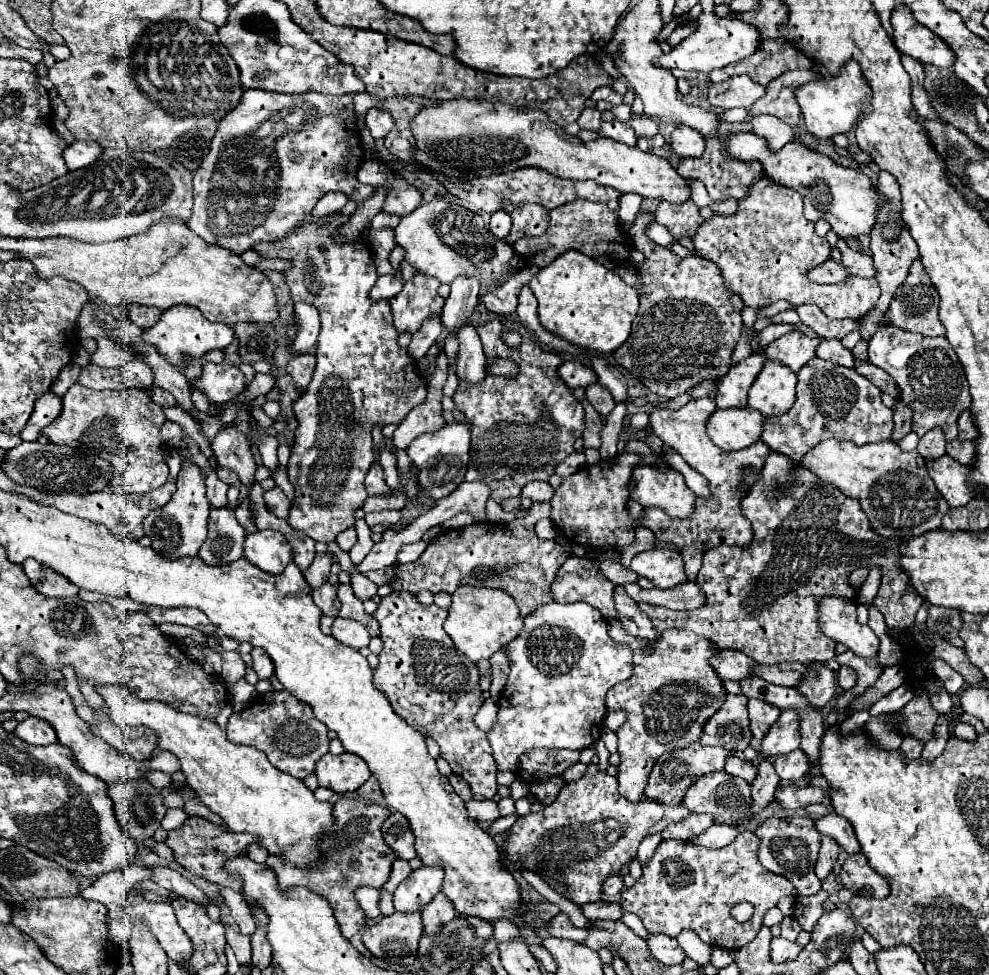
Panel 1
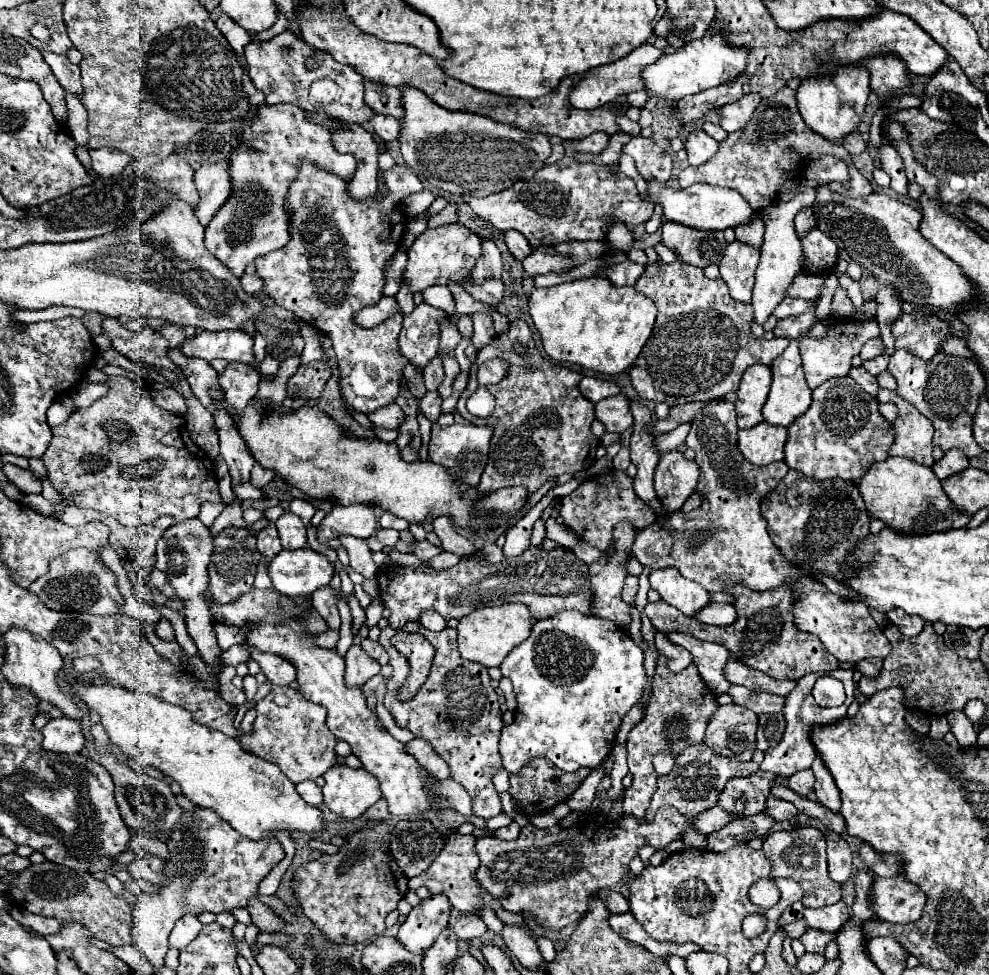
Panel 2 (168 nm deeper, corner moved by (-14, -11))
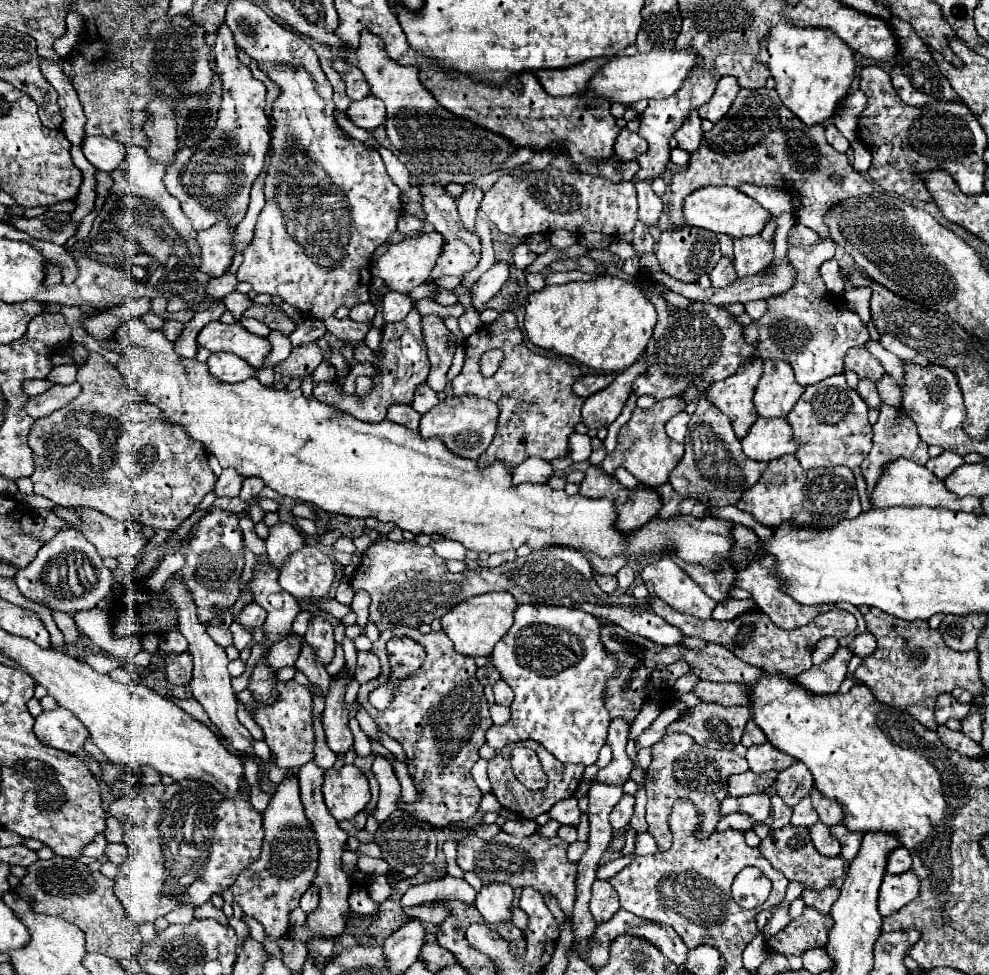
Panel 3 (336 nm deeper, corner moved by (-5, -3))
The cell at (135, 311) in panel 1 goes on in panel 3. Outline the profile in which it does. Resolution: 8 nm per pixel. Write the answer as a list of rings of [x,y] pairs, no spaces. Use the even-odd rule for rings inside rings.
[[[167,319],[167,321],[165,321],[165,325],[163,325],[163,333],[165,333],[165,337],[167,337],[169,341],[175,341],[175,339],[179,337],[179,333],[183,331],[183,327],[185,327],[183,323]]]

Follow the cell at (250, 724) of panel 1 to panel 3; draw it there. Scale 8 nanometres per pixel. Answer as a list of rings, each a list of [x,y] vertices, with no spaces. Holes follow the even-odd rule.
[[[295,679],[291,681],[279,681],[277,683],[279,689],[279,699],[277,703],[263,707],[263,705],[255,705],[255,721],[257,725],[263,729],[265,733],[265,743],[269,745],[269,749],[273,751],[277,765],[283,769],[299,769],[301,765],[305,765],[307,761],[313,759],[313,747],[315,747],[315,735],[313,735],[313,717],[311,717],[311,707],[313,707],[313,699],[307,687],[299,685]]]

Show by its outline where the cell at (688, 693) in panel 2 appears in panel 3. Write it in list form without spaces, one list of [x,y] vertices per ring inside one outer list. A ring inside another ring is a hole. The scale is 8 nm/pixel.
[[[631,795],[621,797],[621,801],[611,811],[613,829],[625,829],[629,825],[629,821],[633,817],[633,803],[635,803],[635,797],[631,797]]]

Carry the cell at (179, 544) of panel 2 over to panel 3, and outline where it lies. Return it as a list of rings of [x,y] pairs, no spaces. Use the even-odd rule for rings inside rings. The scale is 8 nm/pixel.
[[[173,583],[171,589],[169,589],[169,595],[173,599],[173,605],[177,607],[177,613],[179,613],[179,631],[185,635],[185,639],[189,641],[189,653],[193,657],[193,663],[195,663],[195,669],[193,669],[193,681],[191,681],[191,691],[193,691],[193,697],[203,705],[203,709],[207,711],[209,719],[217,725],[217,729],[223,733],[223,737],[227,739],[229,745],[233,745],[239,753],[243,755],[255,755],[253,753],[253,737],[251,733],[237,721],[237,697],[231,689],[231,677],[229,677],[229,671],[227,671],[227,655],[225,655],[225,649],[219,647],[205,631],[205,623],[201,623],[197,619],[197,609],[193,605],[193,599],[191,599],[191,593],[179,585],[179,583]]]

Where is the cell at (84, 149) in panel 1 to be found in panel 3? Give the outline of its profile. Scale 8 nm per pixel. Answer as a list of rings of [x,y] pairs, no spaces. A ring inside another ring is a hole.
[[[95,135],[95,137],[85,137],[83,153],[97,171],[111,173],[125,159],[125,145],[115,139]]]

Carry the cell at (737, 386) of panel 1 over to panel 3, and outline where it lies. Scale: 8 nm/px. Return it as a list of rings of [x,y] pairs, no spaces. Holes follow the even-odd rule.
[[[749,357],[739,365],[735,375],[711,383],[707,389],[707,399],[729,417],[737,439],[743,439],[759,417],[753,407],[753,391],[761,373],[763,361],[759,357]]]

